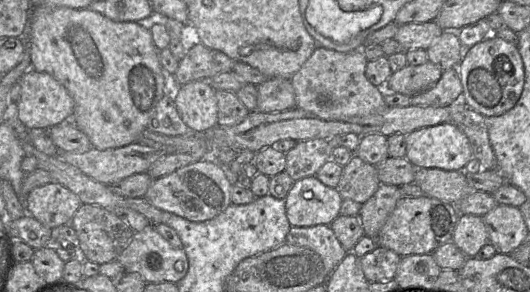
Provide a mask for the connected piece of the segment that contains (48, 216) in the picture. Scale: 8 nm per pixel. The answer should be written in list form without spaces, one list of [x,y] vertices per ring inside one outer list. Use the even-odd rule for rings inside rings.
[[[57,182],[32,189],[26,197],[26,213],[50,229],[70,222],[83,203],[71,190]]]

